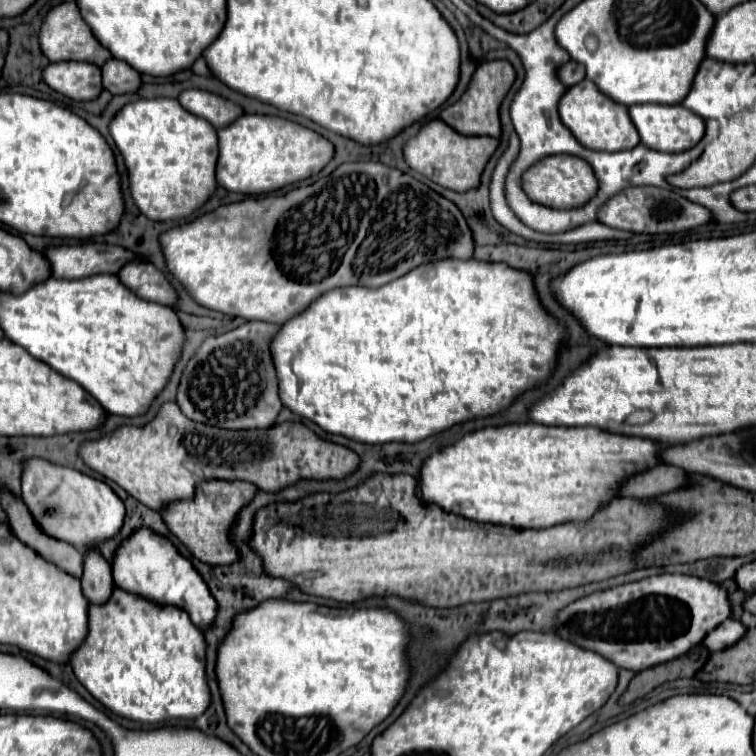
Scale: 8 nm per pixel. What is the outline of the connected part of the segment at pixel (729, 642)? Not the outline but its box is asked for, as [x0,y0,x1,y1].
[704,619,746,651]

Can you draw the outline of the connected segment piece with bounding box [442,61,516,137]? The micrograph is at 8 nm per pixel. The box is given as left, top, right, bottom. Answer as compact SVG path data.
M486 61L482 63L472 79L464 95L452 103L448 109L442 111L442 119L458 133L462 135L488 135L488 137L500 137L500 117L498 117L498 107L506 91L510 89L516 73L508 61Z

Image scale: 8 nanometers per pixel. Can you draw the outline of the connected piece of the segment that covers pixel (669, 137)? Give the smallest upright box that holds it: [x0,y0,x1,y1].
[628,103,704,153]

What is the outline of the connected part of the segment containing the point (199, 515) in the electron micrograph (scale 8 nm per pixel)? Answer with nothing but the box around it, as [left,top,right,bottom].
[160,481,256,565]

